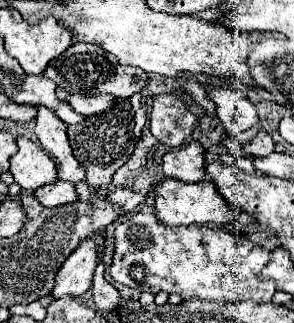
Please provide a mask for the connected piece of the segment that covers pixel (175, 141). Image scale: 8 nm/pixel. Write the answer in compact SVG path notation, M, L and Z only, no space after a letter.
M159 94L153 98L149 130L161 144L179 148L187 142L197 126L199 120L175 94Z

